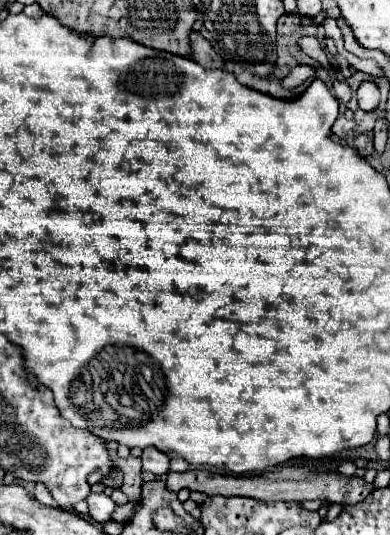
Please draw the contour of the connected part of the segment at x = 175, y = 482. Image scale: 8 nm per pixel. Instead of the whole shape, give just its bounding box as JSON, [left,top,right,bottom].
[165,466,373,504]

